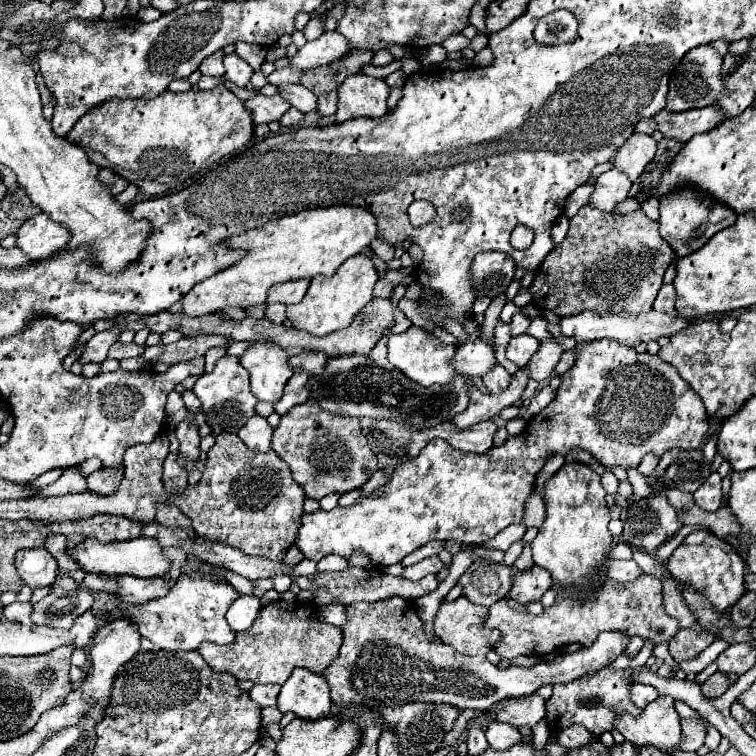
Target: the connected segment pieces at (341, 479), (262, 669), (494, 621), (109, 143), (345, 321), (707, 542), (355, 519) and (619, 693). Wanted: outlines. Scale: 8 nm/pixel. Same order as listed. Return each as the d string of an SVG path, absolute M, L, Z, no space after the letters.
M311 401L295 405L295 409L287 411L281 417L279 427L273 429L271 449L283 461L287 461L287 465L291 467L291 475L303 487L305 497L317 499L317 501L329 493L353 491L353 489L365 485L365 481L377 471L377 459L371 453L371 449L367 447L367 437L363 435L359 421L351 419L351 417L341 417L341 415L333 415L329 411L323 411L317 403L311 403Z
M275 601L259 611L255 623L247 631L237 633L233 645L203 645L199 653L211 669L229 671L241 681L251 679L253 683L283 685L295 667L323 673L339 655L341 641L341 629L319 621L315 605L303 601Z
M641 575L631 583L605 581L587 597L583 595L581 605L579 599L571 599L569 595L557 597L555 605L545 609L543 615L517 613L505 599L501 599L489 609L487 627L497 627L503 635L503 639L495 645L495 651L503 657L499 665L511 665L511 659L519 655L549 655L571 643L591 645L603 631L621 631L627 637L639 635L655 645L669 643L681 631L679 621L665 613L661 581L653 575Z
M219 85L211 91L165 91L155 99L113 99L111 103L103 103L103 107L95 107L81 117L67 133L67 139L83 147L91 163L97 167L111 167L129 183L135 183L141 193L157 197L191 185L193 179L215 161L245 147L253 139L253 127L255 123L245 101L235 97L225 85Z
M367 253L349 257L333 277L313 277L307 295L301 303L287 307L287 319L295 329L307 331L311 335L327 335L339 329L345 329L353 323L353 317L373 299L373 285L377 283L379 273Z
M693 531L673 551L667 571L683 585L703 595L719 613L731 609L745 593L745 561L735 555L733 547L711 531Z
M609 339L577 343L575 365L563 375L557 399L539 411L521 435L509 437L503 445L491 447L485 453L459 451L443 439L433 439L415 459L395 467L395 473L387 483L387 491L381 497L367 495L351 507L335 507L333 511L319 509L311 515L303 515L295 545L311 561L321 561L331 553L349 557L353 549L361 549L369 553L373 563L379 567L399 563L405 555L435 539L453 539L463 545L485 545L509 523L523 521L525 503L533 493L537 473L551 455L565 457L579 447L589 451L605 469L629 469L637 467L647 453L661 457L673 447L699 449L709 427L711 423L699 395L695 395L691 385L679 377L675 367L663 363L657 355L637 353L633 347L621 347Z
M605 667L603 671L597 671L591 677L577 679L573 683L565 685L553 685L553 695L545 703L547 707L547 725L551 731L561 731L571 725L583 725L589 729L595 737L599 737L605 731L611 731L613 717L615 713L629 713L629 715L639 715L639 709L633 705L629 689L631 689L631 669L611 669Z

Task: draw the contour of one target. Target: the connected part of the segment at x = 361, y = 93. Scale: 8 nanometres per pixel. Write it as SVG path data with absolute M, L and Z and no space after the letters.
M351 75L339 85L339 103L335 119L345 123L349 119L371 117L379 119L387 113L389 85L385 79L375 79L369 75Z

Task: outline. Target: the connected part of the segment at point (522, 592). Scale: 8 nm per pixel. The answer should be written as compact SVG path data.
M533 565L533 567L529 567L529 569L525 569L513 577L509 597L517 603L527 605L531 601L541 601L543 593L549 591L551 585L553 585L551 573L543 567Z

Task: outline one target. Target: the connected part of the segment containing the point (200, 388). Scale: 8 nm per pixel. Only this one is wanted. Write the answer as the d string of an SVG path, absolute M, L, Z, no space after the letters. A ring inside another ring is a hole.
M225 355L217 361L213 373L203 373L195 387L193 393L199 397L201 401L201 409L207 417L207 425L213 429L213 435L221 435L221 433L237 433L239 427L243 427L243 423L247 423L247 419L251 415L255 415L255 403L257 399L253 397L251 389L249 389L249 375L243 369L243 365L239 363L239 357L231 357Z

